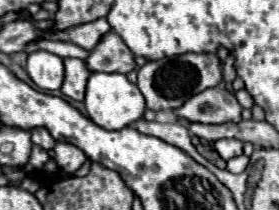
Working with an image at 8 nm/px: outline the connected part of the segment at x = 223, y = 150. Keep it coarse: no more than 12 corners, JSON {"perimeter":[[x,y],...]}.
{"perimeter":[[217,140],[215,150],[223,160],[243,154],[243,142]]}

